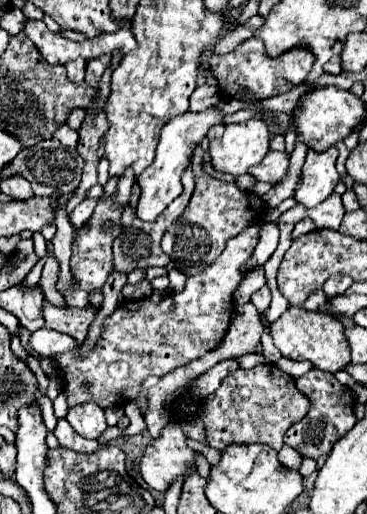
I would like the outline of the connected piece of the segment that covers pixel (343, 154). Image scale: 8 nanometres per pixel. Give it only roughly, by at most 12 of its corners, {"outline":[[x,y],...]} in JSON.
{"outline":[[343,141],[335,147],[339,152],[336,169],[340,177],[346,174],[345,162],[350,154]]}

